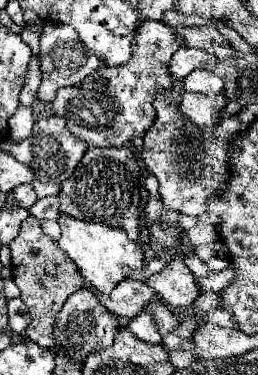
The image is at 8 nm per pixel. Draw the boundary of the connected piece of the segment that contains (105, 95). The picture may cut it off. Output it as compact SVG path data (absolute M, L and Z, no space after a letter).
M144 20L134 36L132 58L122 66L100 66L80 86L60 88L52 102L52 112L66 118L74 136L90 146L124 146L134 136L142 136L154 122L154 96L172 84L168 60L182 44L164 22Z

